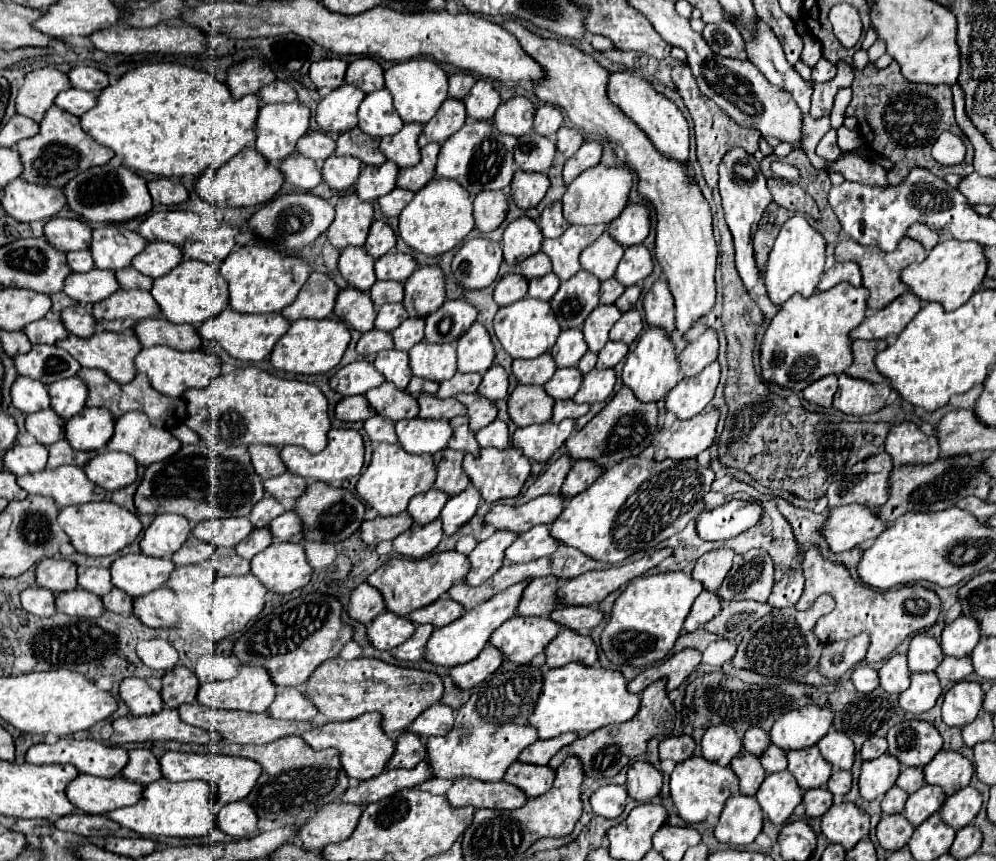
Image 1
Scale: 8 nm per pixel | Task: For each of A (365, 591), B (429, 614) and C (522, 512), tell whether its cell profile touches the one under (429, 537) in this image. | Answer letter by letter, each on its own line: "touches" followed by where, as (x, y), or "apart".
A: apart
B: apart
C: apart

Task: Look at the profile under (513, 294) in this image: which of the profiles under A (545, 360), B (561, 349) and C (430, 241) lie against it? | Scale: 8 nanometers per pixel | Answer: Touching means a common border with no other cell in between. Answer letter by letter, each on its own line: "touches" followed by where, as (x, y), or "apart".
A: apart
B: apart
C: apart

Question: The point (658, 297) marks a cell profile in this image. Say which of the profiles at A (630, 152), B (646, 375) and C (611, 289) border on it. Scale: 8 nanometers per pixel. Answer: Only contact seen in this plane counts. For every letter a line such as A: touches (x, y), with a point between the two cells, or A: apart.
A: touches (673, 301)
B: touches (661, 327)
C: apart

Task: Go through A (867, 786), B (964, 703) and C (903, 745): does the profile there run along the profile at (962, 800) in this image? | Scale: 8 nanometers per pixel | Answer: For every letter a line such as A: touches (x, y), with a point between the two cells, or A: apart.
A: apart
B: apart
C: apart

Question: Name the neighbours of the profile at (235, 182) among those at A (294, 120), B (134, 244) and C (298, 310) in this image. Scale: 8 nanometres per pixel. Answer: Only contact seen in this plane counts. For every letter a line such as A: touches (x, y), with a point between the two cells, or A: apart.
A: touches (264, 157)
B: apart
C: apart

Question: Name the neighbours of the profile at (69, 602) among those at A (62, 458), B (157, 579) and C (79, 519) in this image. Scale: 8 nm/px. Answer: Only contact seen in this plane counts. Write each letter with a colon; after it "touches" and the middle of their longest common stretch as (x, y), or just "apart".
A: apart
B: apart
C: apart

